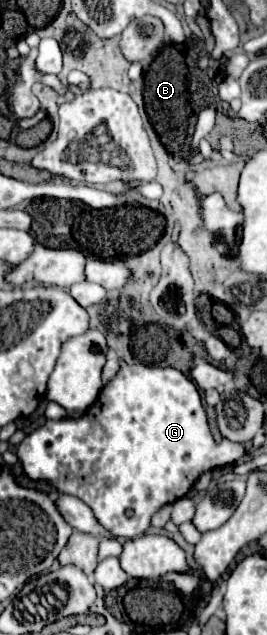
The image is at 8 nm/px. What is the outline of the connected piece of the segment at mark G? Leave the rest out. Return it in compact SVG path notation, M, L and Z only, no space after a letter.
M120 363L120 373L100 391L98 401L80 419L46 421L46 425L32 431L18 445L16 453L30 479L44 479L60 493L76 495L92 507L96 519L114 537L134 539L150 527L150 517L156 509L182 499L192 489L200 473L234 463L244 455L244 445L230 443L226 439L222 443L214 443L200 393L178 369Z

